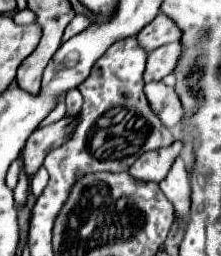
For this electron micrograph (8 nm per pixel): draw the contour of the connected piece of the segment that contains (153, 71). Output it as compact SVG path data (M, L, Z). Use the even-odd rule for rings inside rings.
M171 42L167 46L161 46L149 52L147 68L145 68L145 82L157 82L157 80L163 80L167 74L171 74L181 54L183 54L181 42Z

